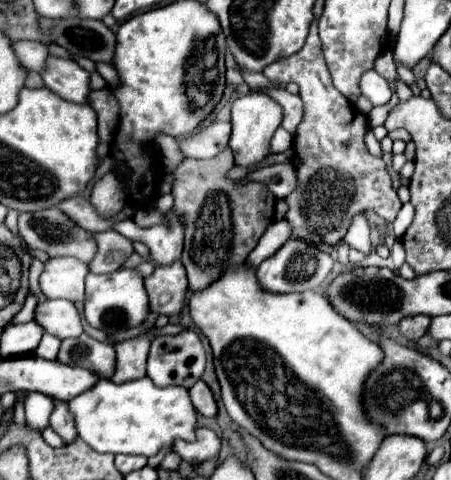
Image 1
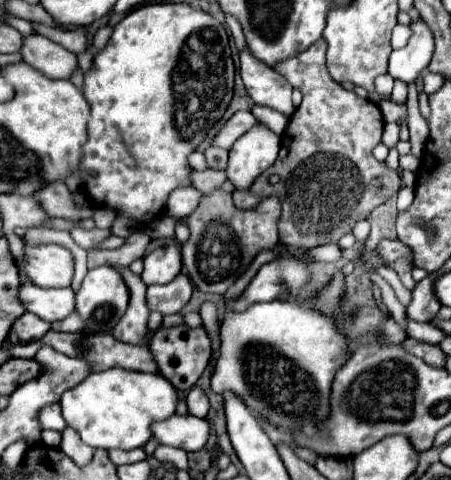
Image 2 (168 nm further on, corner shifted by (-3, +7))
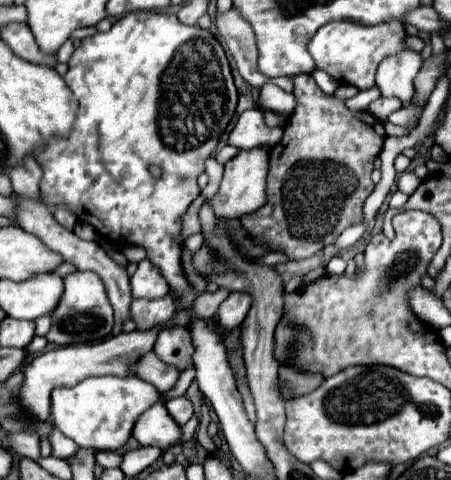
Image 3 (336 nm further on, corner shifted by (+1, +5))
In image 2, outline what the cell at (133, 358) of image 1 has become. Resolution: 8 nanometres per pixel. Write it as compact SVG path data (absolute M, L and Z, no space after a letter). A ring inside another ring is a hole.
M114 265L118 273L122 273L122 279L130 291L130 303L124 313L124 317L118 321L118 325L112 329L112 335L124 343L148 343L148 307L146 307L146 285L142 283L140 275L134 275L128 267Z

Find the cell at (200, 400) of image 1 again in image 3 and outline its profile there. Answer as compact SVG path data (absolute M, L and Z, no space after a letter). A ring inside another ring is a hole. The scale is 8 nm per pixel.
M186 397L170 399L170 401L166 403L166 407L168 407L170 415L176 417L176 423L180 423L180 425L184 425L184 423L192 417L192 413L194 413L194 407L192 407L190 399L186 399Z

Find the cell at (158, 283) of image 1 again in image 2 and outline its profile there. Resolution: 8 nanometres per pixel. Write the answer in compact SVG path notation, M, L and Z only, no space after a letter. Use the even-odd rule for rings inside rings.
M176 275L168 285L150 285L146 291L146 303L150 311L158 311L162 315L180 313L182 307L190 301L192 283L186 275Z

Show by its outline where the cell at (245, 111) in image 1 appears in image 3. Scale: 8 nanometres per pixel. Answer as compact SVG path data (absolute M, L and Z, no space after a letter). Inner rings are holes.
M254 147L248 151L240 151L234 159L224 165L224 179L220 191L210 199L214 215L224 217L228 221L238 219L240 215L256 211L256 207L264 205L264 183L270 165L270 149L268 147Z

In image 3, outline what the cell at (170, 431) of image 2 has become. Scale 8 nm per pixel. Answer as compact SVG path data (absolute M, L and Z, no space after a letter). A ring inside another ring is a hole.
M156 403L144 415L140 415L132 435L140 445L168 449L182 441L182 427L170 417L164 403Z

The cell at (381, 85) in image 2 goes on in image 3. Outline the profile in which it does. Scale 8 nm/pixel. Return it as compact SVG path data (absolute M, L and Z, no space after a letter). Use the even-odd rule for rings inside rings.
M374 85L374 87L370 87L370 89L364 89L364 91L360 91L356 97L352 97L352 99L346 99L346 103L348 103L348 107L352 107L352 109L366 111L366 109L368 109L368 105L370 105L372 101L376 101L378 97L380 97L380 89Z

